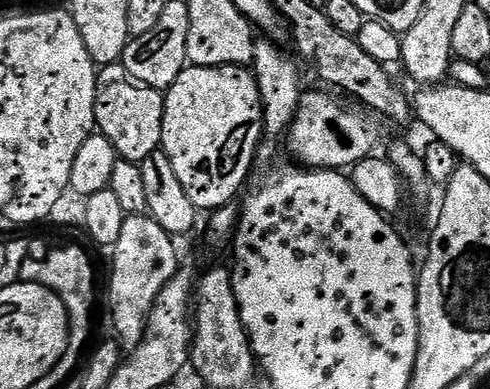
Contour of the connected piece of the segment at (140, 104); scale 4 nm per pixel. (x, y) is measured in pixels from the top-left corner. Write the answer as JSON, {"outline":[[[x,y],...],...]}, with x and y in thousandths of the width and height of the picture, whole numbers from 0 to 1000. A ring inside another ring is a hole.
{"outline":[[[247,159],[200,177],[194,226],[196,332],[218,350],[218,360],[227,360],[241,406],[288,419],[308,401],[308,391],[329,383],[335,285],[335,239],[276,206],[276,195],[267,195]]]}

